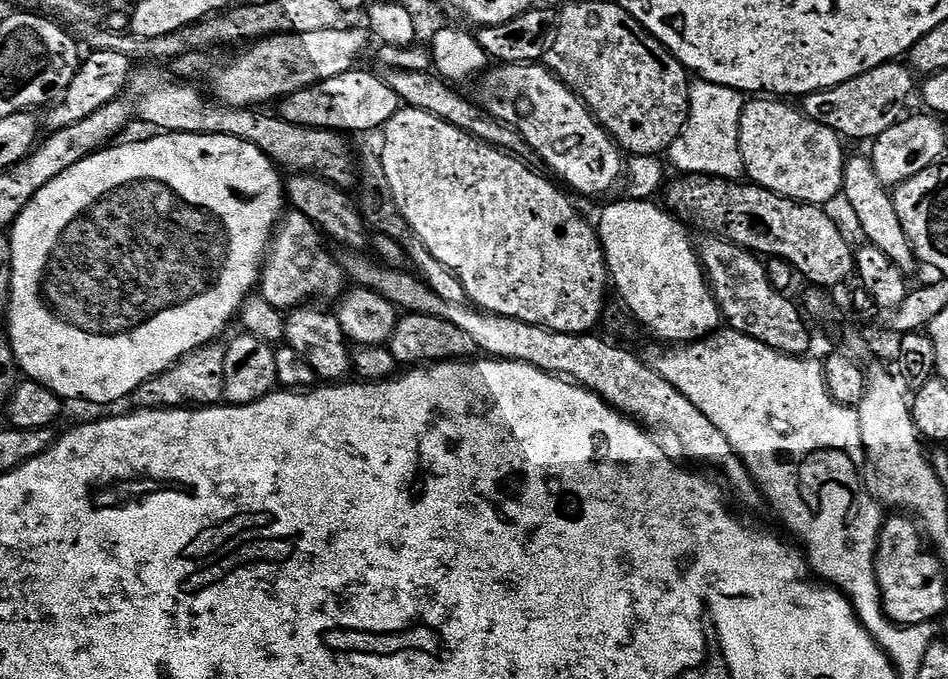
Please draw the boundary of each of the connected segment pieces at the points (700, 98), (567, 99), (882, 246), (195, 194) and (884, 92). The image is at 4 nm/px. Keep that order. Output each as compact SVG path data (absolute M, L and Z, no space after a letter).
M696 78L693 81L686 88L686 119L676 139L668 145L666 156L676 163L677 173L739 181L745 175L740 153L740 115L746 103L745 97L733 88L709 80Z
M540 62L500 64L494 68L479 77L474 100L480 112L512 128L524 144L528 143L536 151L537 158L561 185L569 184L584 196L600 196L619 180L621 183L621 149L572 89L557 80Z
M849 155L844 162L844 186L842 189L843 199L848 199L848 204L852 207L852 212L856 215L856 220L860 223L860 228L864 231L864 240L872 244L886 258L900 268L904 274L910 273L912 264L917 263L915 252L912 251L912 244L906 238L902 230L902 224L896 213L896 207L892 201L889 189L880 181L878 174L874 170L871 159L867 155Z
M166 132L163 134L152 134L149 140L136 140L133 144L119 144L105 146L100 151L93 152L91 156L82 158L74 166L62 170L62 174L58 174L58 178L54 178L49 184L42 186L42 190L38 190L38 194L24 207L10 228L10 279L6 297L6 303L8 303L8 334L6 334L6 340L11 345L17 369L23 375L25 372L28 375L25 377L29 381L48 388L64 402L68 402L68 400L85 400L88 404L112 404L115 400L127 401L131 397L132 391L138 386L142 386L142 382L146 382L151 376L156 376L160 372L165 372L169 366L182 359L186 354L190 354L194 349L200 348L203 344L213 343L217 338L220 338L220 335L224 332L224 327L231 320L235 321L237 319L240 305L245 299L253 295L254 289L257 287L264 257L267 253L270 239L274 234L274 227L282 216L280 207L285 207L286 204L286 190L282 185L282 176L281 180L279 176L281 173L277 171L272 161L267 156L262 155L253 144L242 142L238 138L203 136L193 132Z
M889 62L869 72L863 72L861 76L850 78L850 82L842 82L821 92L811 92L810 95L803 97L802 111L814 122L834 130L836 135L845 141L871 142L881 136L891 124L901 119L903 112L900 111L903 110L908 95L911 92L913 95L913 73L903 63L901 64Z

